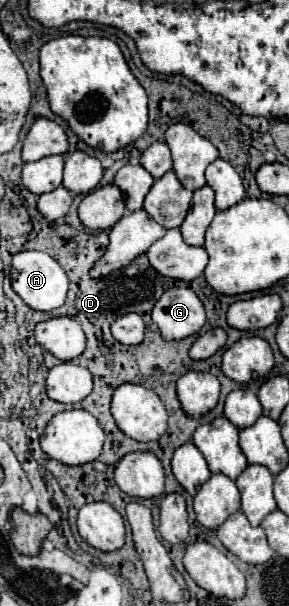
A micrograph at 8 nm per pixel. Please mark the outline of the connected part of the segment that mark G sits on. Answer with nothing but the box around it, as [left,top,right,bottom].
[153,288,205,340]

